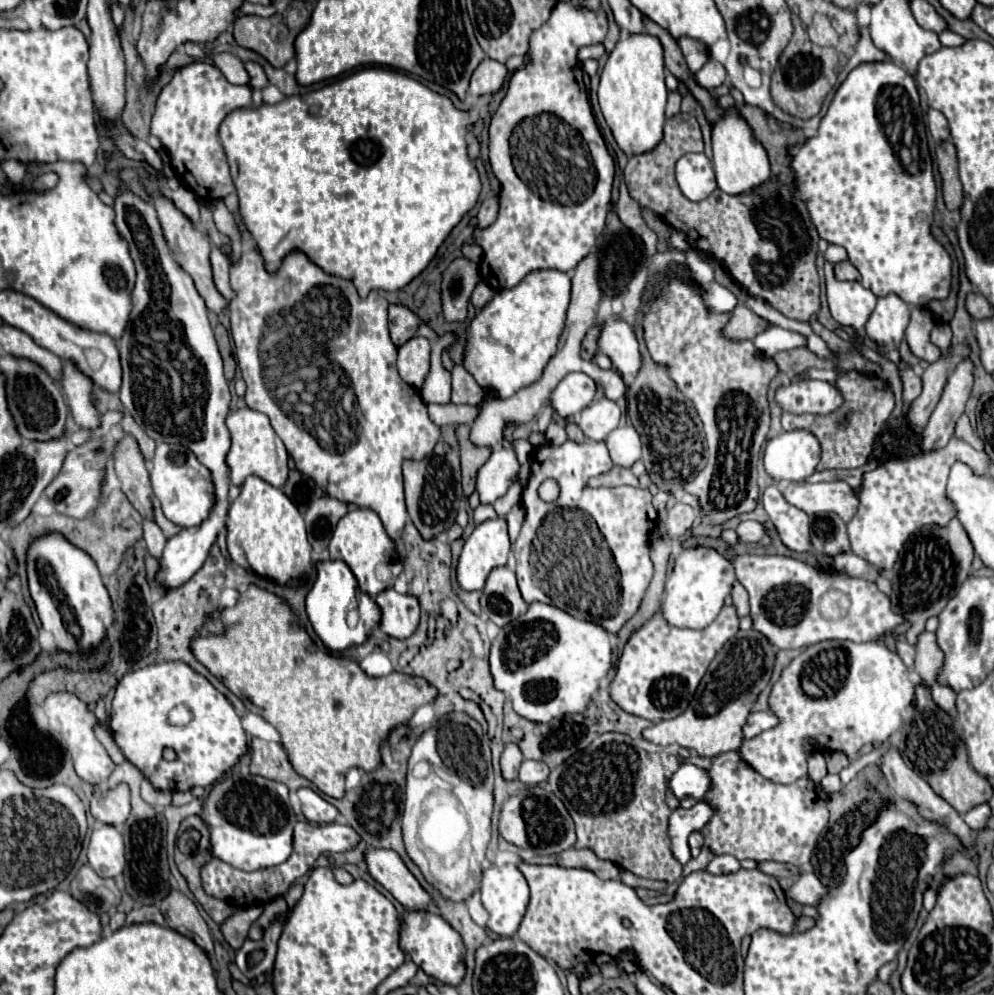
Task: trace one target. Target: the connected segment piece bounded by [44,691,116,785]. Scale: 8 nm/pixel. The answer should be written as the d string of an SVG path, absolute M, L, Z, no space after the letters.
M62 691L62 693L52 693L46 697L44 701L44 713L48 717L48 729L56 735L62 737L62 741L66 743L66 749L74 761L74 769L76 775L90 783L90 785L100 785L104 781L108 781L108 777L114 771L114 763L110 759L110 755L106 753L104 745L98 741L94 729L98 727L98 721L94 717L94 713L88 709L88 705L84 701L80 701L74 693Z

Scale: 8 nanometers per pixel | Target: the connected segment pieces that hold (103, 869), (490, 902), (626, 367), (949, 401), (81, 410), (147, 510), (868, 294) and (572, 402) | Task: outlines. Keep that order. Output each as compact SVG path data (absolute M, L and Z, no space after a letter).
M98 825L92 831L88 845L88 863L98 875L104 877L116 877L124 871L124 841L116 827Z
M492 865L482 873L480 891L482 891L482 905L488 911L488 929L492 929L496 935L512 937L528 905L528 883L524 875L518 871L516 865L502 865L502 867Z
M610 315L604 321L602 335L598 339L600 343L600 353L608 355L614 363L614 367L620 371L622 379L626 385L634 381L638 371L642 369L642 355L640 355L640 345L636 339L634 329L620 321L618 317Z
M962 359L954 373L950 373L948 383L944 387L944 395L936 405L928 425L922 431L922 447L936 449L944 447L952 435L958 417L964 413L964 405L970 397L974 381L974 363L970 359Z
M66 361L64 375L62 375L62 389L68 397L68 405L78 427L100 425L100 413L92 405L92 387L94 387L92 381L80 371L76 371L74 363Z
M124 435L114 451L112 451L112 465L114 471L122 483L122 491L128 497L128 501L136 507L136 511L144 517L144 519L154 519L154 507L152 507L152 499L154 499L154 491L148 479L148 471L144 465L144 459L140 455L138 443Z
M826 263L824 273L826 297L832 317L844 327L862 331L878 297L858 281L838 281L832 273L832 263Z
M568 373L552 391L548 405L552 405L552 409L560 421L568 421L576 413L580 413L588 405L592 405L594 393L596 393L596 385L588 375Z

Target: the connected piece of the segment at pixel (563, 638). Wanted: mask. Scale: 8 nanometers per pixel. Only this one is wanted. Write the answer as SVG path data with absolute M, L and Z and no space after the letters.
M532 603L520 619L502 627L490 649L494 687L512 699L518 715L536 723L548 723L566 713L584 711L610 665L612 645L604 627L592 621L576 619L570 613L546 603Z

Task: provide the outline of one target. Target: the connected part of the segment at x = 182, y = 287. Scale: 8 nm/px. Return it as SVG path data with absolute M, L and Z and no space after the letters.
M122 181L118 195L114 199L114 213L116 213L116 229L128 241L130 257L136 265L136 283L132 289L132 313L126 325L126 331L120 339L116 339L116 347L122 359L122 387L120 387L120 401L124 409L134 417L134 421L152 437L156 443L180 443L198 457L202 465L206 465L212 473L216 501L214 507L198 527L182 529L178 535L170 537L164 553L162 553L162 567L158 573L158 583L166 585L168 589L180 587L188 581L208 559L212 545L216 543L218 533L226 527L228 521L228 485L230 485L230 467L226 463L226 455L230 451L230 431L226 427L226 417L230 413L230 389L228 381L222 373L222 357L218 353L218 345L214 339L214 331L208 321L208 309L204 299L200 299L192 277L176 263L172 249L168 247L156 209L152 203L142 201L134 195Z

